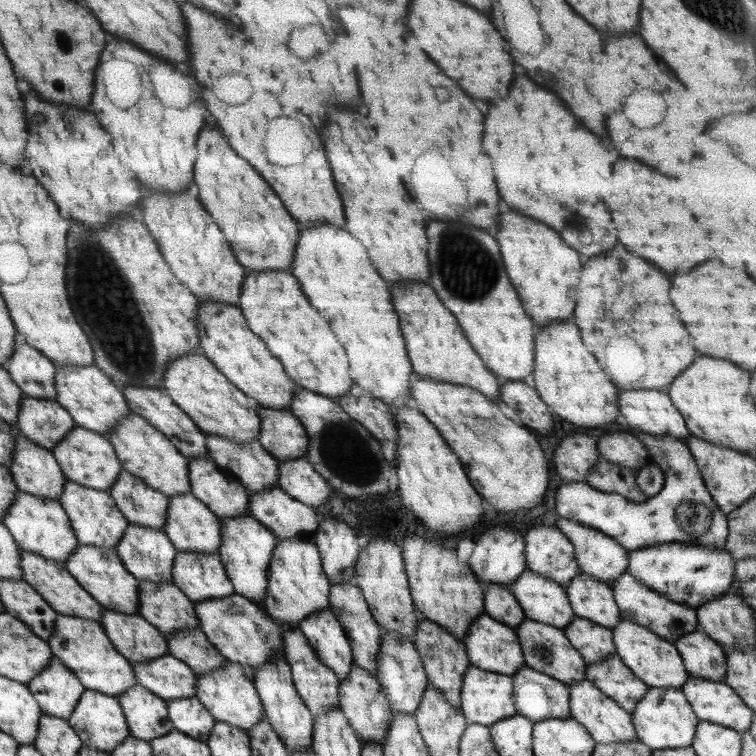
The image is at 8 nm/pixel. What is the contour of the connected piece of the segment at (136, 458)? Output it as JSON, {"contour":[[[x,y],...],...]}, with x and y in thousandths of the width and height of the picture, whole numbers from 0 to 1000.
{"contour":[[[179,546],[168,548],[140,574],[139,579],[149,591],[161,622],[192,639],[197,646],[212,651],[222,660],[230,653],[251,651],[247,624],[247,607],[237,601],[217,574],[205,569],[190,553]]]}

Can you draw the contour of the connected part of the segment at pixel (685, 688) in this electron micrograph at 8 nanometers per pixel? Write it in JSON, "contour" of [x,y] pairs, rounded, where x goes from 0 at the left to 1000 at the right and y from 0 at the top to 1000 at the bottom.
{"contour":[[[909,894],[899,914],[923,952],[958,960],[978,971],[989,968],[997,942],[956,901]]]}

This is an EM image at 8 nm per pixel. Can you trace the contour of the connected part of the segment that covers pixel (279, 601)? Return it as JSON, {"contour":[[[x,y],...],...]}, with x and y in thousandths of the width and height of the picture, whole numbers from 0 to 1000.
{"contour":[[[410,710],[365,716],[353,753],[352,790],[347,802],[362,820],[394,827],[399,817],[434,804],[437,771],[430,766],[423,730]]]}

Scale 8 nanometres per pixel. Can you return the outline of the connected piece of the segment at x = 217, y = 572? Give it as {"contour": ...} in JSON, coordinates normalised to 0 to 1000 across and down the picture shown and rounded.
{"contour":[[[233,730],[226,750],[226,771],[254,798],[310,784],[287,731]]]}

